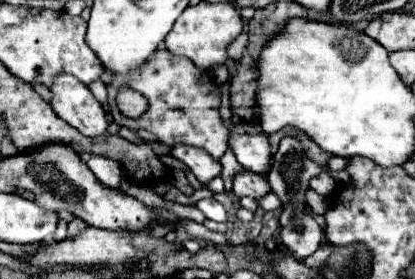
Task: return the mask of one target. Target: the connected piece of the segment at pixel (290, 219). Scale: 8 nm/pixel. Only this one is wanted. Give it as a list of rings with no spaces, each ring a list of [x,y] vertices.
[[[286,138],[286,140],[282,140],[278,152],[274,154],[274,164],[272,164],[272,170],[268,174],[268,182],[272,186],[272,192],[284,202],[284,208],[282,208],[282,214],[280,214],[280,224],[282,224],[280,240],[298,260],[304,260],[310,254],[314,254],[326,240],[324,232],[316,224],[316,220],[312,216],[304,214],[304,206],[306,206],[304,192],[308,188],[308,182],[310,182],[312,176],[318,176],[324,170],[328,170],[328,168],[322,168],[322,166],[318,166],[316,162],[312,162],[310,158],[304,156],[304,150],[302,150],[298,140]]]

